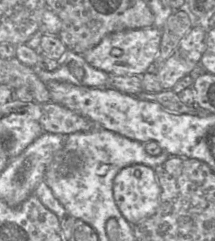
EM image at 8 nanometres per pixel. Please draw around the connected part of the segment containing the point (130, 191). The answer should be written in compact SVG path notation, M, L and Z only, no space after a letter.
M132 164L113 180L113 196L120 212L132 225L153 216L159 207L161 188L153 168Z

